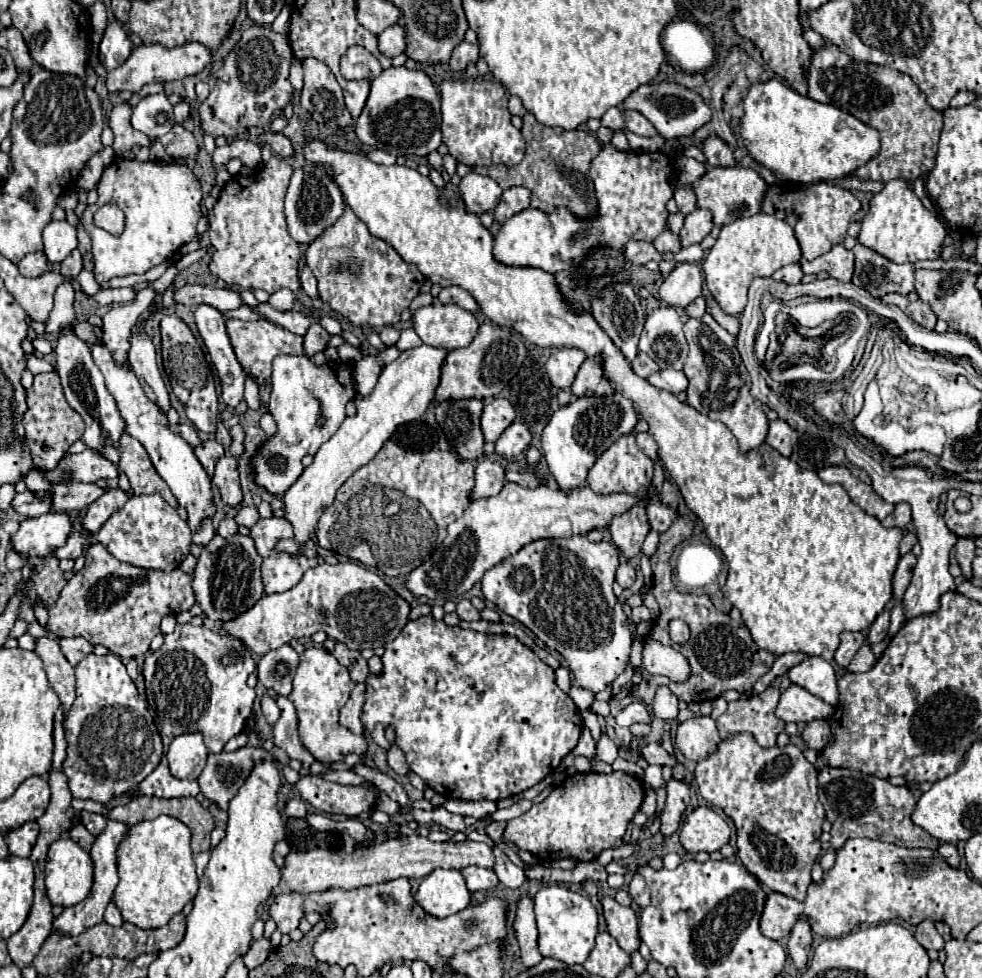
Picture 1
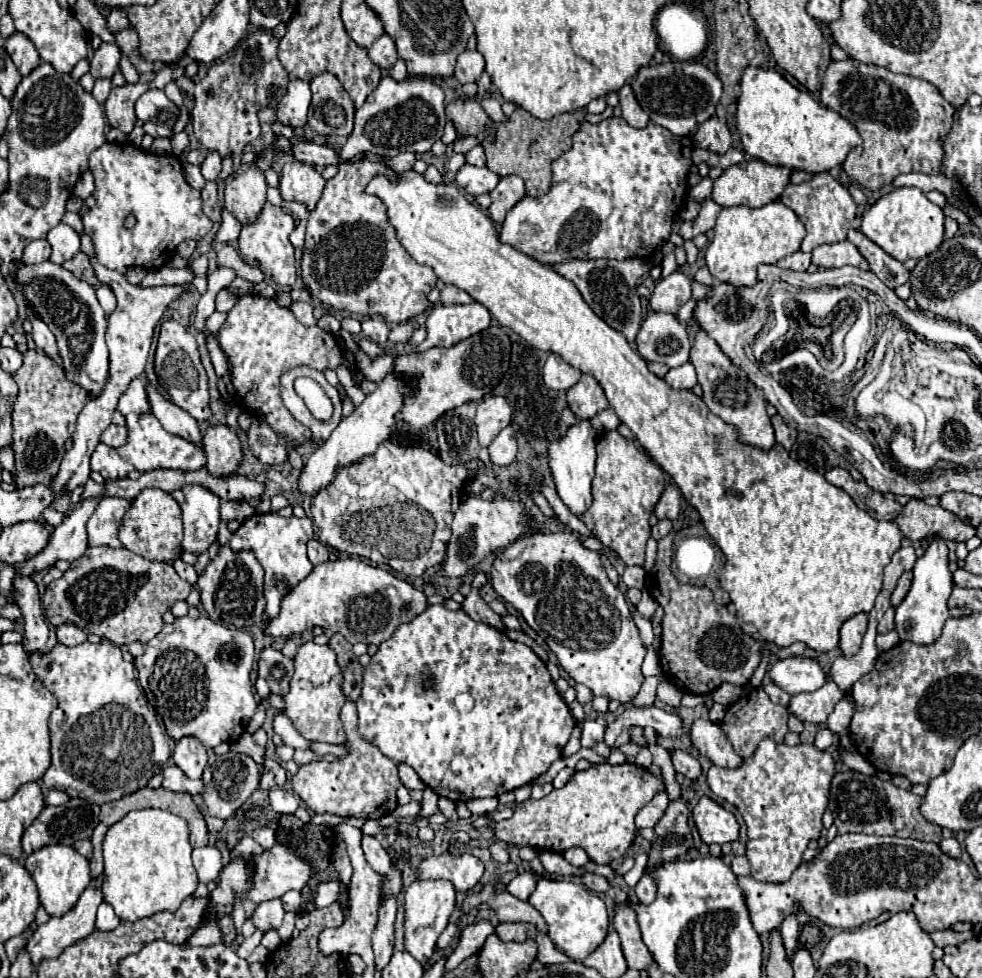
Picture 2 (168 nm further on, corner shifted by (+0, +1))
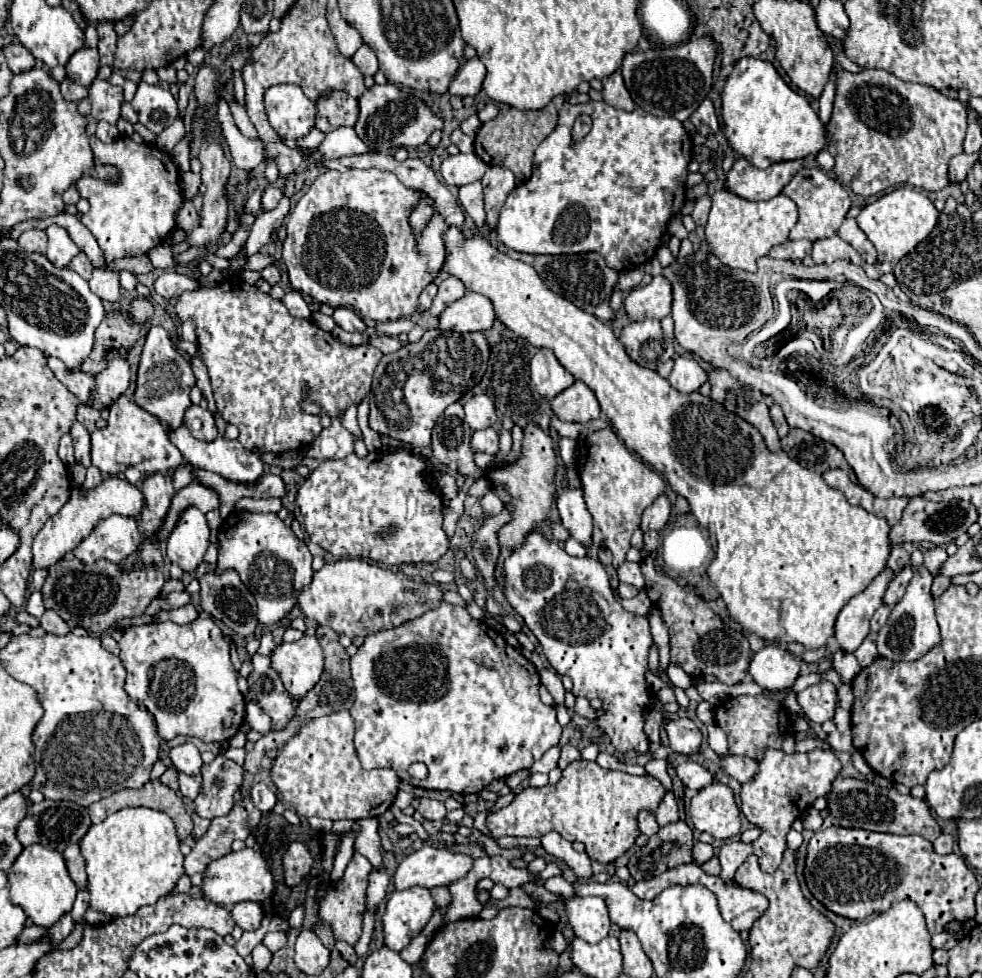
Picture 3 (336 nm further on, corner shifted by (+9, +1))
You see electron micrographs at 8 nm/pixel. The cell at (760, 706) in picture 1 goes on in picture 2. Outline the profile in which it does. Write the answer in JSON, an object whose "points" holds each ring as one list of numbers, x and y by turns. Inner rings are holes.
{"points":[[755,689,749,695,743,695,737,703,727,707,727,713,721,721,721,729,725,731,725,735,727,735,729,743,733,745,735,753,741,755,741,757,747,757,755,751,759,741,765,739,765,737,769,737,777,743,783,743,783,737,787,733,787,719,789,719,789,713,783,705,773,703,763,689]]}

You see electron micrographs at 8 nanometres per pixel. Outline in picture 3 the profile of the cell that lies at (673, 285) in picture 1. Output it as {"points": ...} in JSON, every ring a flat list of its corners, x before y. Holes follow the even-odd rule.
{"points":[[654,277,652,283,646,287,636,287,628,293,624,299,624,309,630,321,642,321,642,319,664,319,670,315,672,305,672,291,670,283,662,277]]}

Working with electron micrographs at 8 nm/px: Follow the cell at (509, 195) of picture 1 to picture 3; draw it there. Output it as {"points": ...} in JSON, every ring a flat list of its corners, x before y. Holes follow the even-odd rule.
{"points":[[492,165,492,167,488,167,488,171,482,177,482,185,484,185,486,223,494,231,496,223,498,223,500,209,502,209,508,193,516,187,516,179,514,179,514,173,508,167]]}

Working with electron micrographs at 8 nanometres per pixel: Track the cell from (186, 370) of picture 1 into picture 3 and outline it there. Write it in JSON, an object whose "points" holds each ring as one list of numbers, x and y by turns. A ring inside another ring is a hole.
{"points":[[160,325,150,327,150,331,146,335,142,357,140,357,140,365,138,365,134,401,144,411,154,415,162,425,166,425,168,429,174,431,182,425,182,417,186,413,186,407,192,405,188,393,194,385,196,385,196,379,190,369,190,363,176,351,176,347,170,341,164,327,160,327]]}

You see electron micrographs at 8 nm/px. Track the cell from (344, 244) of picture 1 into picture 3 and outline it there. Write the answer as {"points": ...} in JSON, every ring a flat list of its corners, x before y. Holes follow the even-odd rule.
{"points":[[330,169,322,173,288,215,282,259,286,263,292,287,334,309,352,307,368,321,378,323,412,317,416,313,420,291,436,279,446,259,442,235,448,231,448,225,442,215,432,215,420,237,416,237,412,225,408,223,410,211,424,195,426,193,420,189,404,187,390,171,348,169,340,173]]}

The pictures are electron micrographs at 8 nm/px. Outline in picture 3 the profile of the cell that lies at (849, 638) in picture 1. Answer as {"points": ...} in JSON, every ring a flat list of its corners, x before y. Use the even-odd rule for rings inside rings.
{"points":[[882,569,878,577,862,593,852,597,850,603,842,607,836,621,836,639,840,641,842,651,856,651,862,639,870,633,870,617,882,605,882,597,888,589,888,583,894,577,896,573,892,569]]}

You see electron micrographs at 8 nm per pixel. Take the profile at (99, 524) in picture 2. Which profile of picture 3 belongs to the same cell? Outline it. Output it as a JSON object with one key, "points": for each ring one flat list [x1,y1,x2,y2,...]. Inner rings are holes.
{"points":[[112,515,98,523,98,527,74,549,74,555,84,565,92,565,100,559,120,563,132,555,144,541,134,519,124,515]]}

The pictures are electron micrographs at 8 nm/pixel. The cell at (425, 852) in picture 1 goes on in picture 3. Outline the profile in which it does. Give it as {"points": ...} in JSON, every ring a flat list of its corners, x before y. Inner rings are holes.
{"points":[[244,847,238,853,228,853,216,861,212,861,204,871,202,883,204,897,218,903,218,905,236,905,240,901,264,901,274,891,274,875,268,869,268,863,262,853]]}

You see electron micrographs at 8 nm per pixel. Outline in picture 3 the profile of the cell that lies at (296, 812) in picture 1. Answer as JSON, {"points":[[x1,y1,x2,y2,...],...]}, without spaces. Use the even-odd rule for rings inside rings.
{"points":[[256,783,256,785,252,785,252,789,250,789,250,797,252,797,254,805,256,805,262,813,272,811,274,803,278,801,278,799,276,799,276,793,274,793,268,785,264,785,264,783]]}

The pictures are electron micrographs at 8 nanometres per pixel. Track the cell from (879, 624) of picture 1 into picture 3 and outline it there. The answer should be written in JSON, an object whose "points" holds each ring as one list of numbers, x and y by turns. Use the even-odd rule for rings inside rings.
{"points":[[882,605,882,607,878,607,878,609,876,609,874,617,870,619,872,633,878,633,878,631,880,631,880,627,888,621,888,615,890,615,890,607,888,607,888,605]]}

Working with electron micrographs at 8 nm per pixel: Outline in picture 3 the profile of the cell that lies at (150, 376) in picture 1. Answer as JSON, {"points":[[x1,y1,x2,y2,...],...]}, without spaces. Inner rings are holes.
{"points":[[178,427,176,431,170,431,170,439,172,443,182,451,184,459,190,461,196,469,204,469,204,471,212,471,212,473,218,473,222,475,224,479,228,481,234,481,234,483,244,483,244,485,252,485,256,483,262,473,264,473,264,461,252,453,252,451,246,451,238,441,226,441,224,437,220,439,214,439,214,441,198,441,190,435,190,431,186,431,186,427]]}

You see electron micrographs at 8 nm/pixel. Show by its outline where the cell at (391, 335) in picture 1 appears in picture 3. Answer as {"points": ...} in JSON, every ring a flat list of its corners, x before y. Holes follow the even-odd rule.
{"points":[[338,307,332,315,332,319,336,321,338,327,342,327,344,331,364,331,366,325,364,321,352,311,352,309,346,309,346,307]]}

